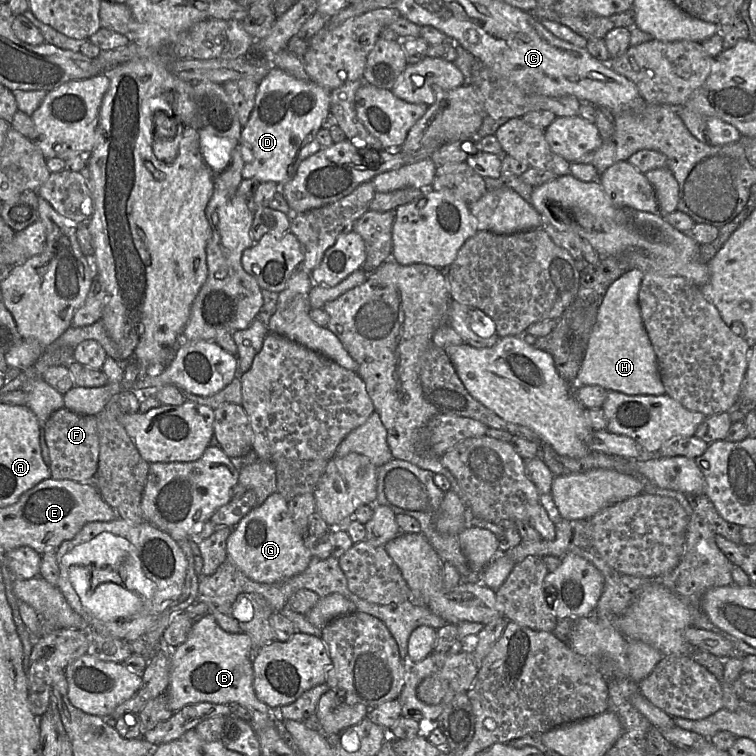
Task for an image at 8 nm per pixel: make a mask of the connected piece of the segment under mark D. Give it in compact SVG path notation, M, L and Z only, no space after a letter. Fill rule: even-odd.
M272 66L266 77L259 83L254 108L245 126L242 127L242 154L244 179L257 179L259 182L275 182L280 186L290 181L299 164L323 147L317 140L323 120L330 113L330 92L311 80L299 80L287 72Z

